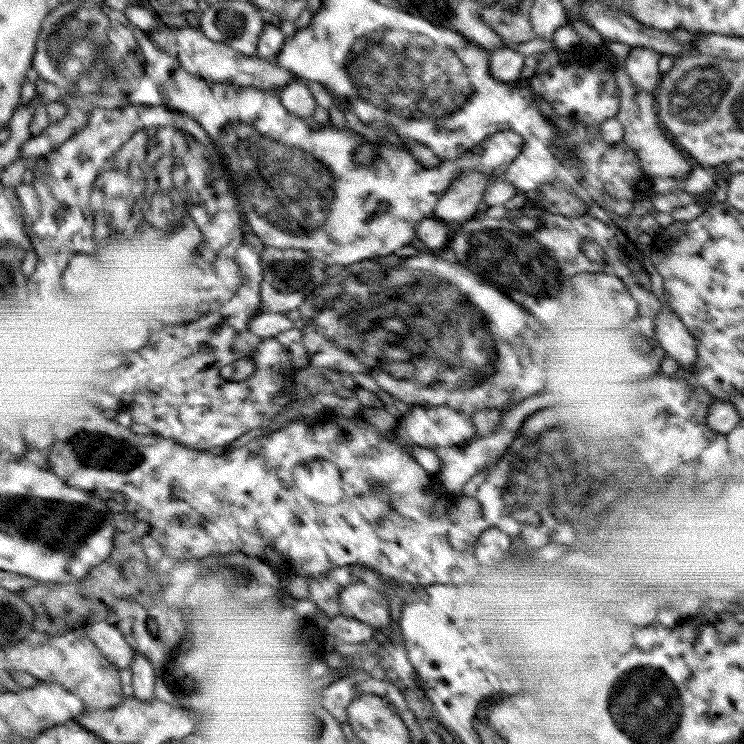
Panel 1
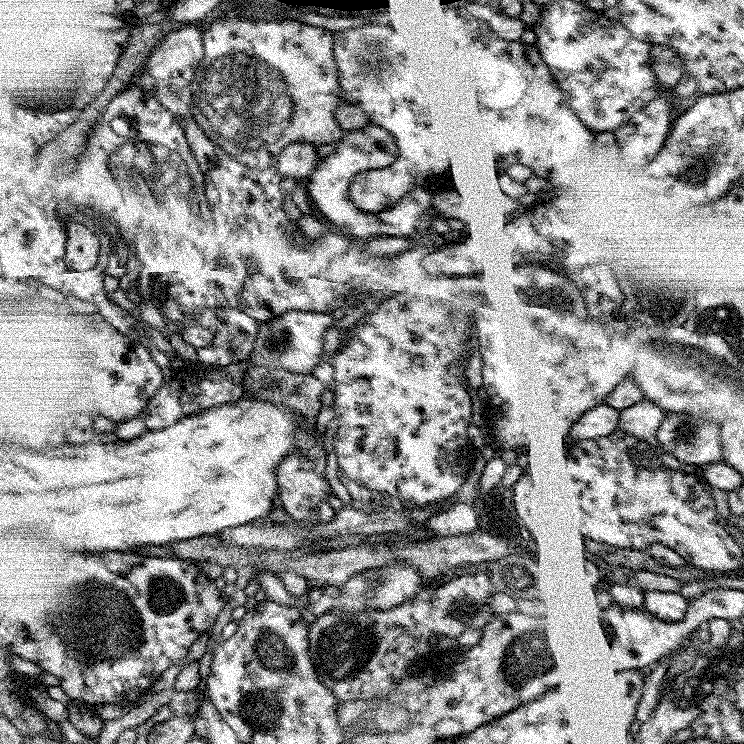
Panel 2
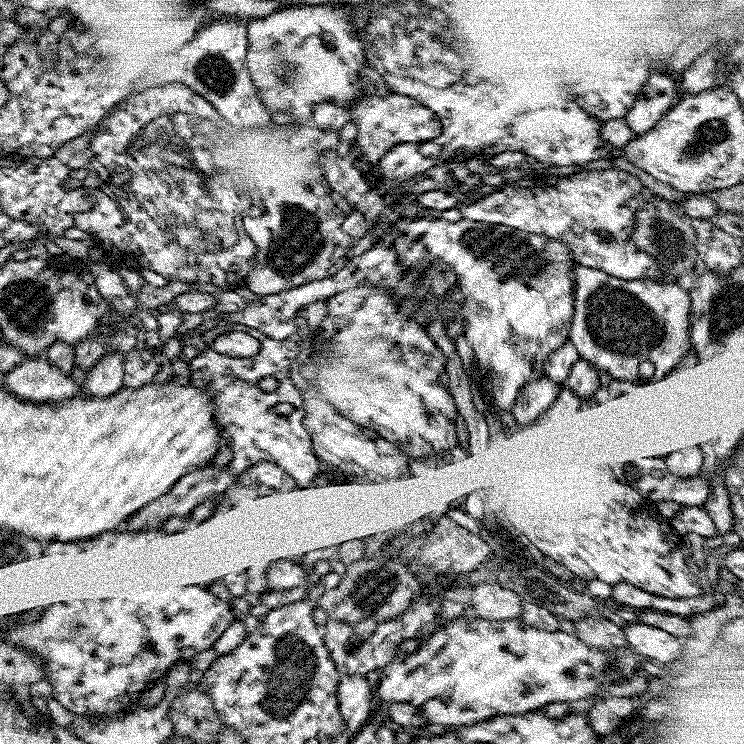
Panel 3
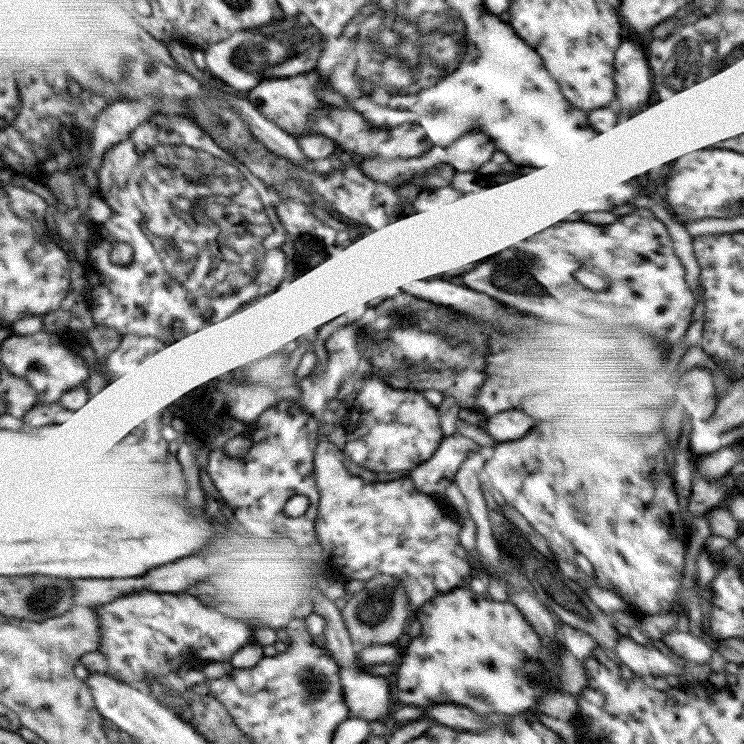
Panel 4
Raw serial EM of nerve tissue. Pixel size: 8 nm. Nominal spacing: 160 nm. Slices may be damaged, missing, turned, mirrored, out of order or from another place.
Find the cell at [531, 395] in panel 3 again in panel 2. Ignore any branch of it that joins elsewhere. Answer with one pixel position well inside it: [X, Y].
[602, 420]

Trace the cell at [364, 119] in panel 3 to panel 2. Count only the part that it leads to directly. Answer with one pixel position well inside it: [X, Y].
[365, 149]

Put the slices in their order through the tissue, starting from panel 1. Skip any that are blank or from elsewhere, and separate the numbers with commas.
1, 4, 3, 2

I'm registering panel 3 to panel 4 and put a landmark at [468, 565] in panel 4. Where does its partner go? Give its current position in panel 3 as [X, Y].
[462, 582]

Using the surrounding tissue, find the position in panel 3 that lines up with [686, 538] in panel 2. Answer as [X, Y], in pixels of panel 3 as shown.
[655, 574]

